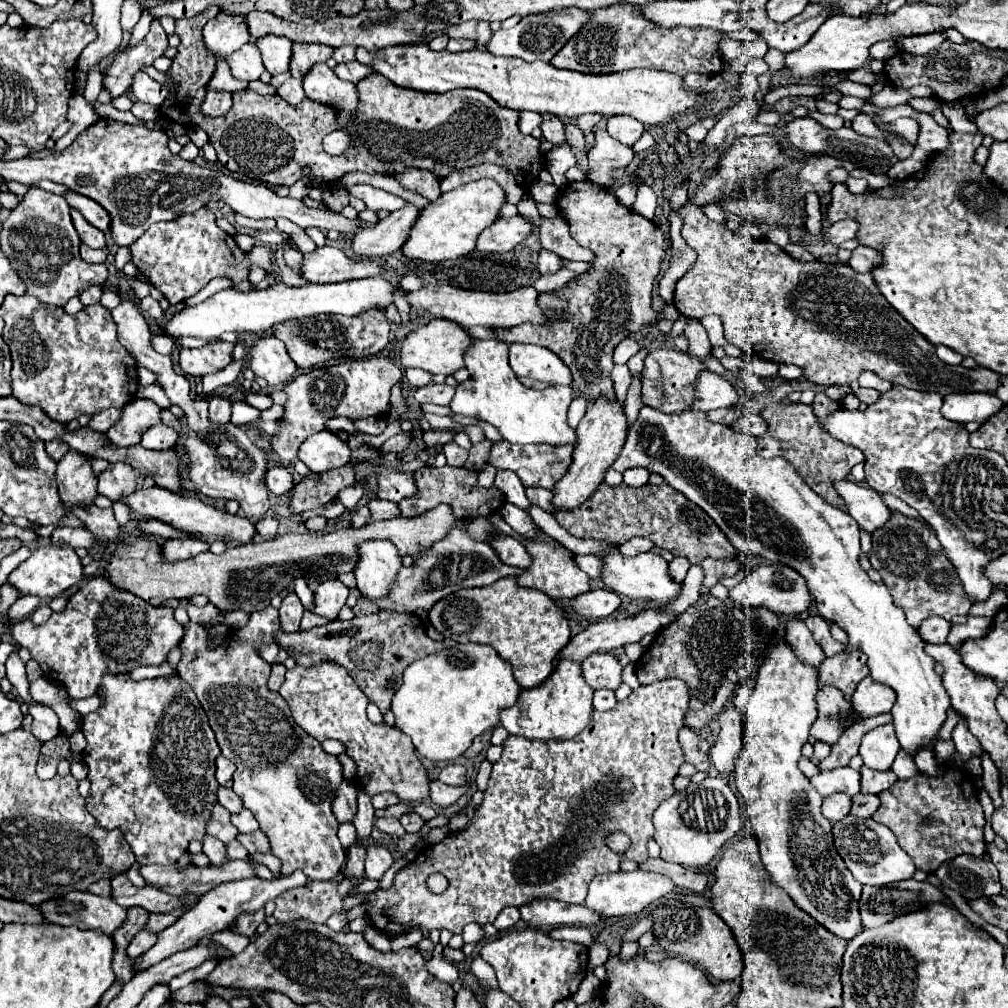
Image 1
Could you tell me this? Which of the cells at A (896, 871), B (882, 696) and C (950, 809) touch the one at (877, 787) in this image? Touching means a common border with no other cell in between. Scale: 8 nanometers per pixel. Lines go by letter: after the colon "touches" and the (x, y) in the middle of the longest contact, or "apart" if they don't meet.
A: apart
B: apart
C: touches (888, 788)

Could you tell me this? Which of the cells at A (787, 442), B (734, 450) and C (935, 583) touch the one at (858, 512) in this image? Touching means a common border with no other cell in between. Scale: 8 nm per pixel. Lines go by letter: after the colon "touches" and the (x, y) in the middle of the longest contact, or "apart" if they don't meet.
A: touches (839, 493)
B: touches (854, 519)
C: touches (885, 525)

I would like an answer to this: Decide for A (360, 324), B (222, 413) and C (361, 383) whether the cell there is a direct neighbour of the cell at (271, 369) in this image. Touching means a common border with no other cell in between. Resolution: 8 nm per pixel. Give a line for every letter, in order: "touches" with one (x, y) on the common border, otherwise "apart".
A: touches (286, 350)
B: apart
C: touches (289, 381)

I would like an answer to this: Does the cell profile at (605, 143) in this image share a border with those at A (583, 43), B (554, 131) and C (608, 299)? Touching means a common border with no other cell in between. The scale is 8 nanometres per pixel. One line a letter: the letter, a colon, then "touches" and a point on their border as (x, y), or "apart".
A: apart
B: apart
C: touches (599, 184)

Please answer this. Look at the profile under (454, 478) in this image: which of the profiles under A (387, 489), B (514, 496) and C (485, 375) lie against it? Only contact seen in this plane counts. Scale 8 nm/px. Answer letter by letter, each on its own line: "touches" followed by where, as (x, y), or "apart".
A: touches (412, 494)
B: touches (500, 492)
C: apart

